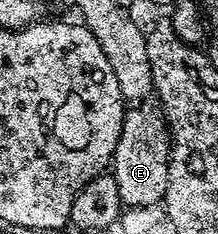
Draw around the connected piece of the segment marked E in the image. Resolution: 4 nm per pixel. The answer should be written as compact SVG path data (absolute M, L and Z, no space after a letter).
M138 106L125 111L120 140L116 144L112 173L123 207L154 208L166 197L170 167L170 132L157 109Z

